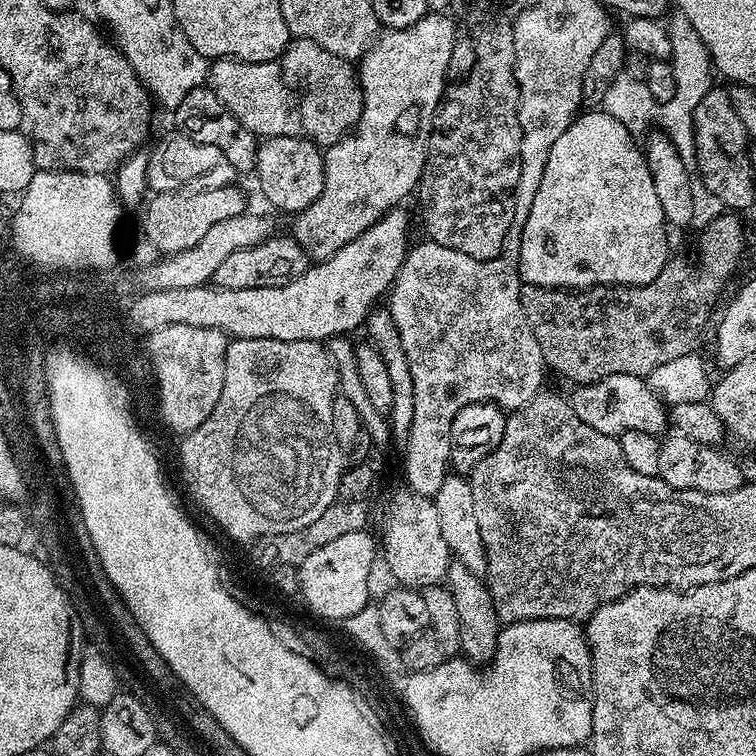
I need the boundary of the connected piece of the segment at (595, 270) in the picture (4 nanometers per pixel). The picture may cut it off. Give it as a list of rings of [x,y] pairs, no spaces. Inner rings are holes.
[[[604,110],[581,111],[573,119],[572,124],[550,146],[550,158],[546,158],[546,174],[542,174],[542,186],[538,186],[538,194],[534,194],[534,206],[530,206],[530,214],[526,218],[526,226],[520,235],[520,259],[518,267],[520,269],[520,278],[524,284],[533,284],[543,288],[562,288],[565,290],[579,290],[582,288],[596,288],[600,284],[621,284],[622,286],[642,286],[654,282],[658,274],[668,264],[670,253],[668,253],[668,232],[669,225],[666,223],[662,214],[662,205],[658,202],[658,193],[654,191],[654,178],[650,178],[648,169],[648,160],[645,158],[641,145],[636,145],[637,137],[611,111],[600,112]]]

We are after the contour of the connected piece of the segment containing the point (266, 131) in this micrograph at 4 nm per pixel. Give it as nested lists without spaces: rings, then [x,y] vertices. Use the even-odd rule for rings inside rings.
[[[220,58],[209,67],[207,83],[214,94],[258,138],[298,136],[304,131],[300,105],[293,89],[284,81],[284,71],[276,62],[246,62]]]

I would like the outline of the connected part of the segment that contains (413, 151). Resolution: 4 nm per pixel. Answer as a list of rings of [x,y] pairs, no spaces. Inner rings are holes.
[[[429,10],[414,22],[414,26],[381,31],[373,40],[372,47],[360,57],[358,75],[360,88],[364,91],[364,113],[347,136],[324,152],[322,194],[318,194],[309,208],[291,217],[290,234],[313,261],[326,260],[342,250],[346,242],[354,242],[358,234],[374,226],[374,222],[378,222],[391,208],[403,205],[403,200],[417,191],[424,174],[424,159],[428,156],[432,120],[446,91],[450,53],[454,50],[457,35],[458,24],[451,15]]]

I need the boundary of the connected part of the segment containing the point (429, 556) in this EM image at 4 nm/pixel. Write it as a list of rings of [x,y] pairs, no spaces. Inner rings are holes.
[[[401,486],[393,494],[388,504],[388,517],[384,520],[382,554],[390,562],[400,586],[423,590],[431,584],[445,583],[454,557],[446,546],[446,538],[442,538],[438,510],[429,497],[420,496],[407,486]]]

